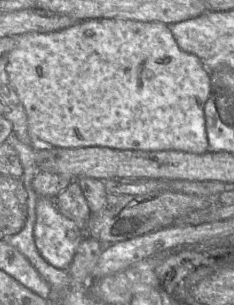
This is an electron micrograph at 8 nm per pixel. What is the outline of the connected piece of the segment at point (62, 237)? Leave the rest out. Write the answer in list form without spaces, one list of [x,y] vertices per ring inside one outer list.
[[[39,197],[36,204],[34,241],[39,253],[52,266],[67,270],[85,237],[74,221],[64,216],[53,199]]]

